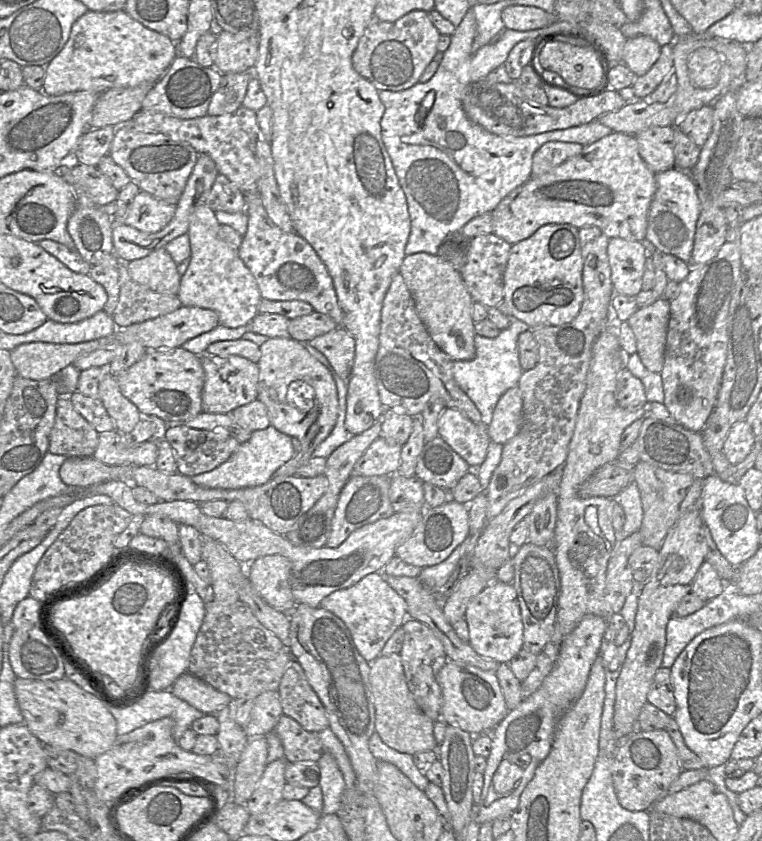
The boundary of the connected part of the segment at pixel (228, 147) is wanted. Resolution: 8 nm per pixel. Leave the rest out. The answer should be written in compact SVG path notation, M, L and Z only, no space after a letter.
M140 110L132 119L118 126L145 133L162 133L175 141L186 142L198 153L209 155L215 162L219 174L226 176L244 194L256 193L260 166L253 153L250 138L234 113L218 116L206 114L193 119L179 119L161 112Z

